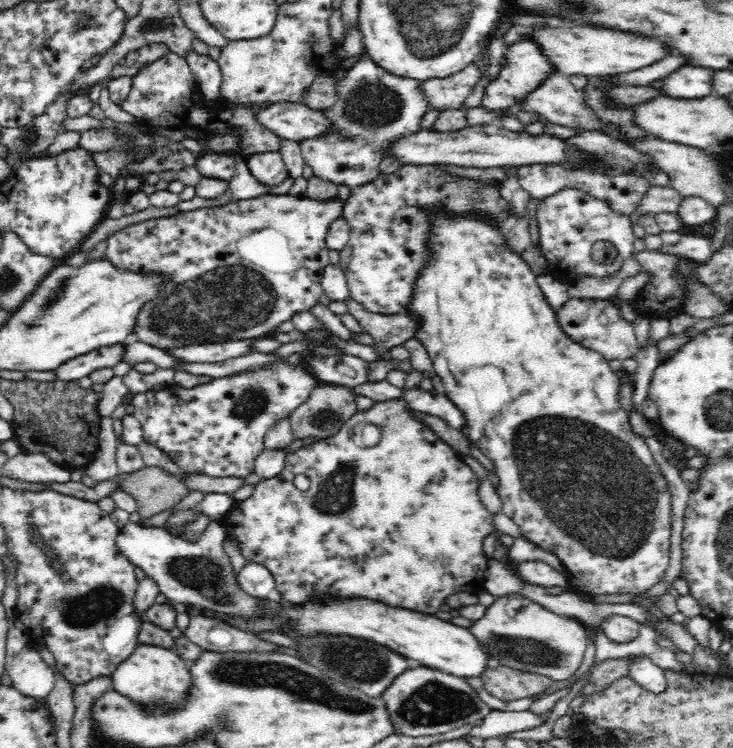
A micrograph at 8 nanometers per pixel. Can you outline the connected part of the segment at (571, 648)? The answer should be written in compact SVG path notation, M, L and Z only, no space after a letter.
M511 593L506 597L498 597L492 602L484 617L472 622L468 626L468 631L477 638L477 642L484 650L484 653L490 658L496 658L498 662L502 662L504 666L512 667L521 671L542 674L549 676L552 680L566 680L568 676L572 676L582 658L587 647L591 644L586 628L576 618L563 617L552 613L552 610L544 609L544 606L531 602L524 594Z

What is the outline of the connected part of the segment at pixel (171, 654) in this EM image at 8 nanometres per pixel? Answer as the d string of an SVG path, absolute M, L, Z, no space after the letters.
M137 646L132 656L121 662L111 674L112 689L142 706L182 706L188 696L186 692L193 689L189 668L190 664L174 651L158 646Z

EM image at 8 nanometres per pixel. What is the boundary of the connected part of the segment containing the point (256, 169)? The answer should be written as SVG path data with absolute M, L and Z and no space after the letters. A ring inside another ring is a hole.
M280 151L250 155L246 159L246 165L250 173L257 181L266 186L278 186L278 184L284 182L290 176Z

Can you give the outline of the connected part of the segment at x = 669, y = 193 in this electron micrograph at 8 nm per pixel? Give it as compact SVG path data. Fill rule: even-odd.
M652 185L644 195L640 206L635 210L635 215L641 217L644 214L670 213L676 214L680 208L683 196L672 187Z

